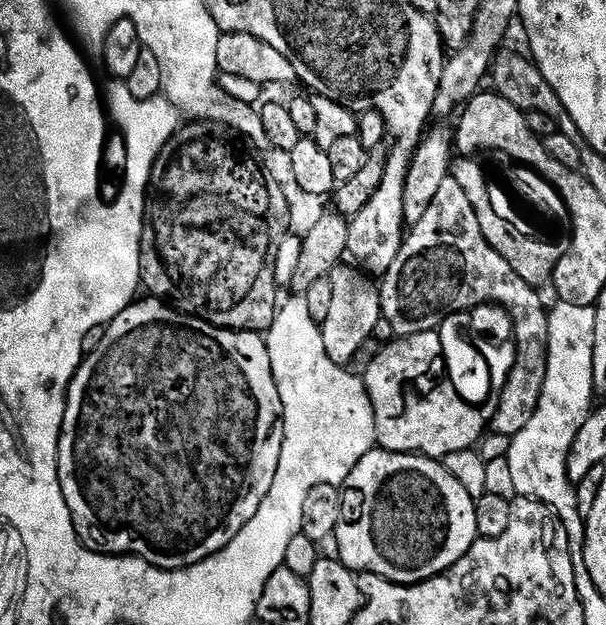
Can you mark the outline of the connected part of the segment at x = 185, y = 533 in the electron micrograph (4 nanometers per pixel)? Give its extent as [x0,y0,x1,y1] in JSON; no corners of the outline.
[57,300,281,570]

